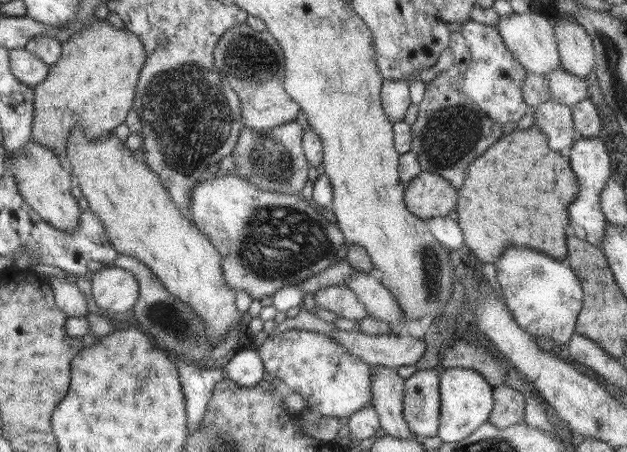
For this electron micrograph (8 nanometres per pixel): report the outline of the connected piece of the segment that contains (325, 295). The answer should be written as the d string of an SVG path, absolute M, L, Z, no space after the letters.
M327 286L318 289L314 294L316 307L336 313L338 317L358 321L367 317L364 305L356 300L355 294L344 286Z

